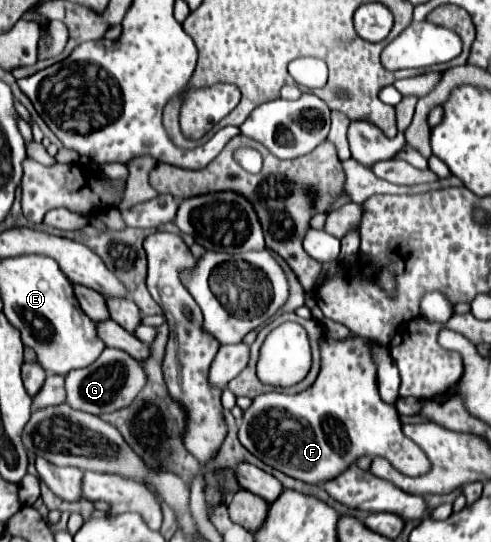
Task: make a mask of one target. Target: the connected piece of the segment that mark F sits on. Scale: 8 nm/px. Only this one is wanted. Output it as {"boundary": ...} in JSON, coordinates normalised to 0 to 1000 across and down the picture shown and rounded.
{"boundary":[[[747,625],[654,629],[654,685],[642,707],[601,729],[536,725],[495,758],[491,821],[540,858],[621,891],[662,891],[699,873],[735,839],[776,839],[825,876],[874,869],[866,836],[817,795],[813,758],[780,744],[768,721],[768,677]]]}

